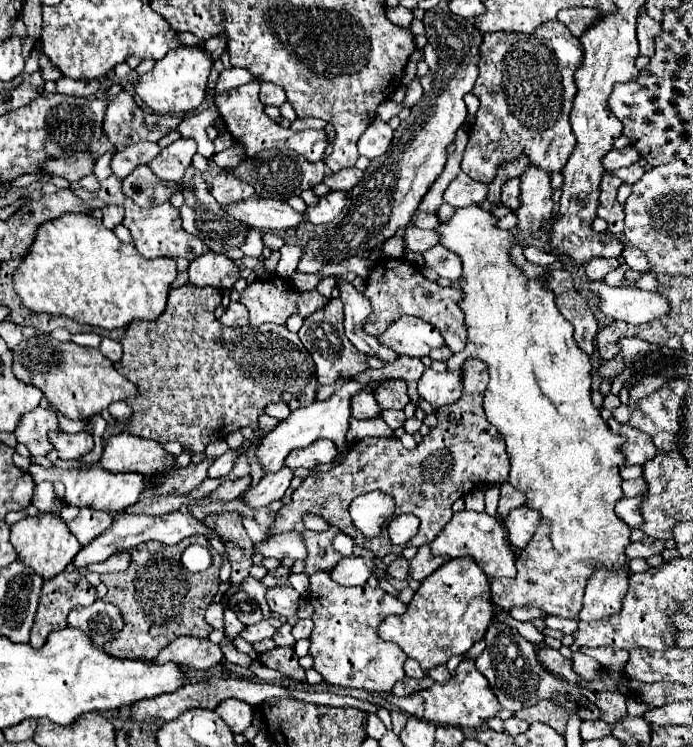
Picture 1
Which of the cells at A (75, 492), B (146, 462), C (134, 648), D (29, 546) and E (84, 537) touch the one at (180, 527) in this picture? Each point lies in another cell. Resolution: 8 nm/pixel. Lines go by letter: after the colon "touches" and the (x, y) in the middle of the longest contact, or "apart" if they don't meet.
A: touches (121, 510)
B: apart
C: touches (168, 544)
D: touches (74, 557)
E: touches (101, 533)

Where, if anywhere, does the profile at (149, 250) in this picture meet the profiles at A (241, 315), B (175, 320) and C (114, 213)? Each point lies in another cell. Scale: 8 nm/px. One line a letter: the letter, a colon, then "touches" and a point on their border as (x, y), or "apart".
A: apart
B: apart
C: touches (123, 214)

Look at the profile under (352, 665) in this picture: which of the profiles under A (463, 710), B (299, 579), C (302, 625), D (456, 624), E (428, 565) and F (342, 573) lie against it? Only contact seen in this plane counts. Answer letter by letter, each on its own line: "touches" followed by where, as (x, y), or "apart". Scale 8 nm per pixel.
A: touches (379, 691)
B: touches (309, 586)
C: touches (312, 627)
D: touches (390, 641)
E: apart
F: touches (344, 585)

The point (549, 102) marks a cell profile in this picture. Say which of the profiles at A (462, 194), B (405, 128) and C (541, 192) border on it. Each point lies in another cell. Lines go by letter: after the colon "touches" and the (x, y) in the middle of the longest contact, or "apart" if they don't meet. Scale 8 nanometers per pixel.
A: touches (473, 179)
B: touches (478, 63)
C: touches (539, 166)

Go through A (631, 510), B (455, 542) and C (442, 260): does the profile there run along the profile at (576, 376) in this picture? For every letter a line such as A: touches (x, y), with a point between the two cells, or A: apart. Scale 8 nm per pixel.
A: touches (619, 516)
B: touches (515, 570)
C: touches (457, 255)

